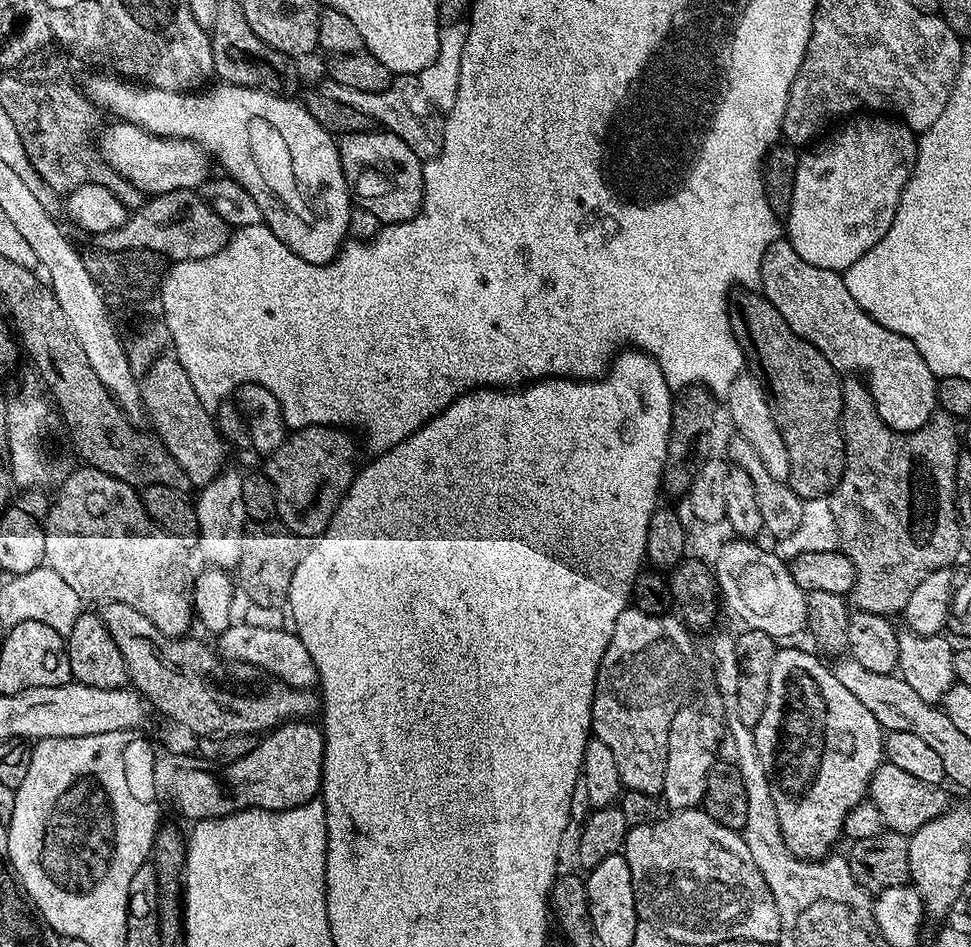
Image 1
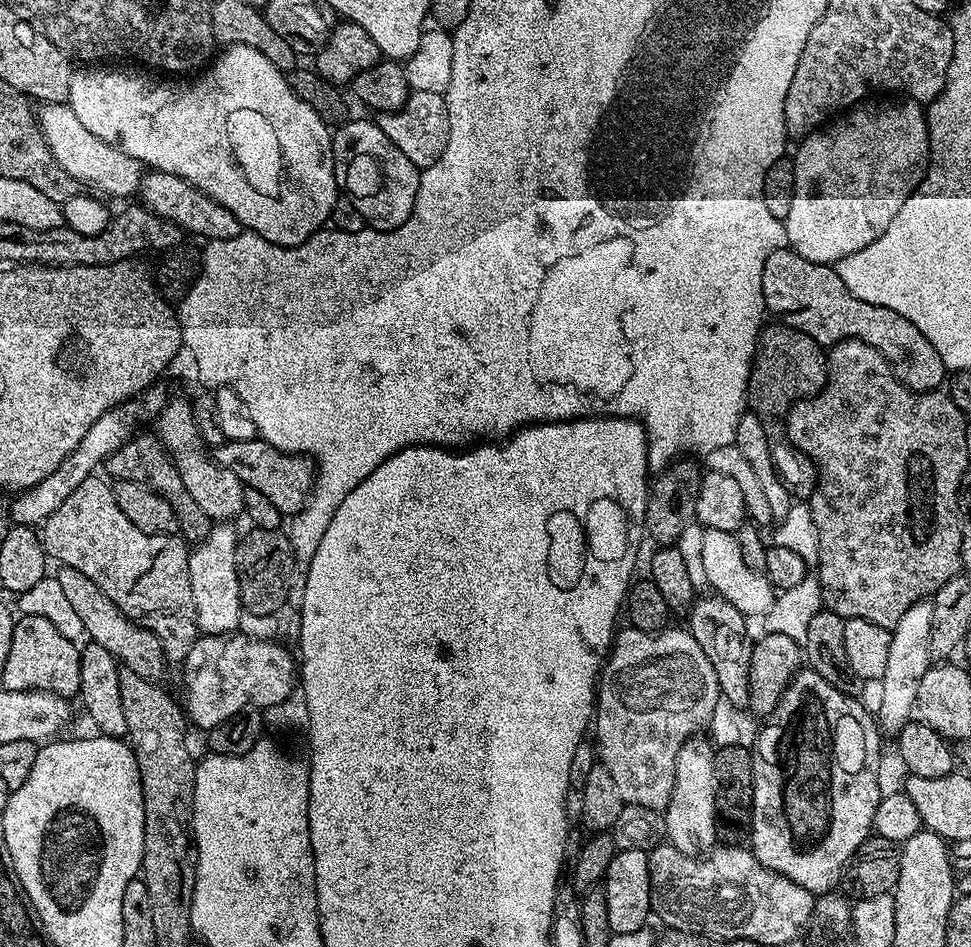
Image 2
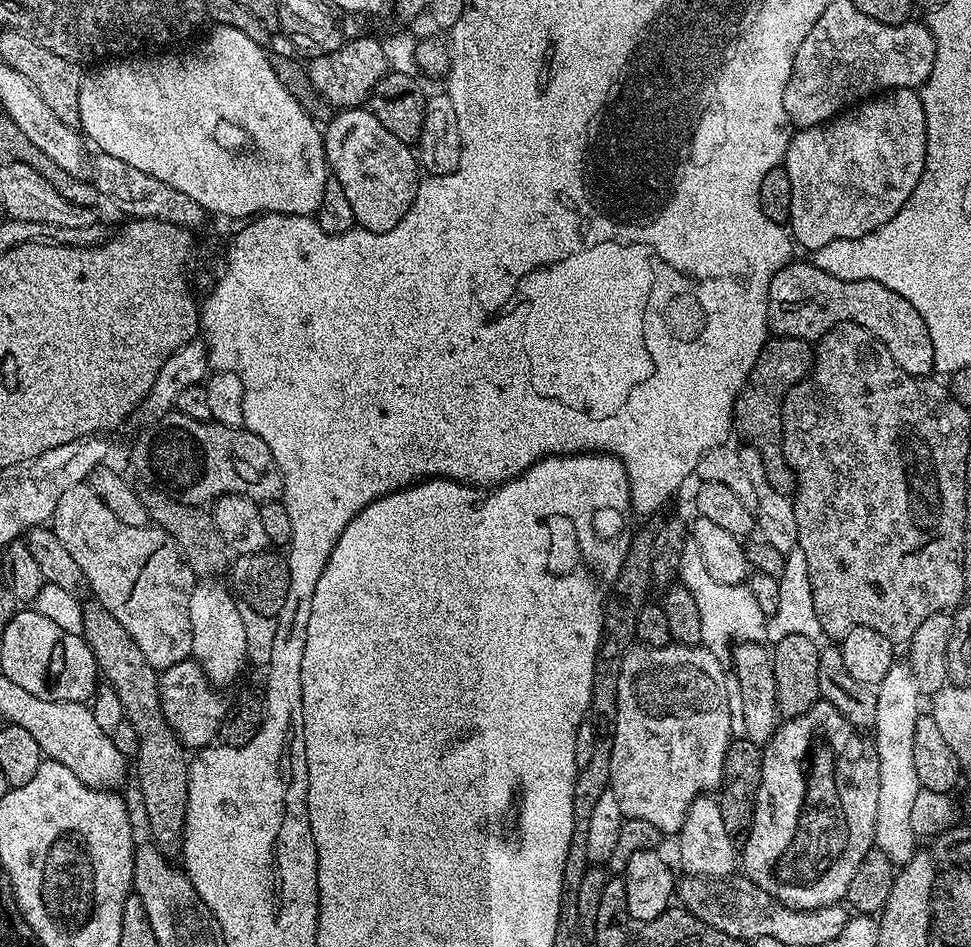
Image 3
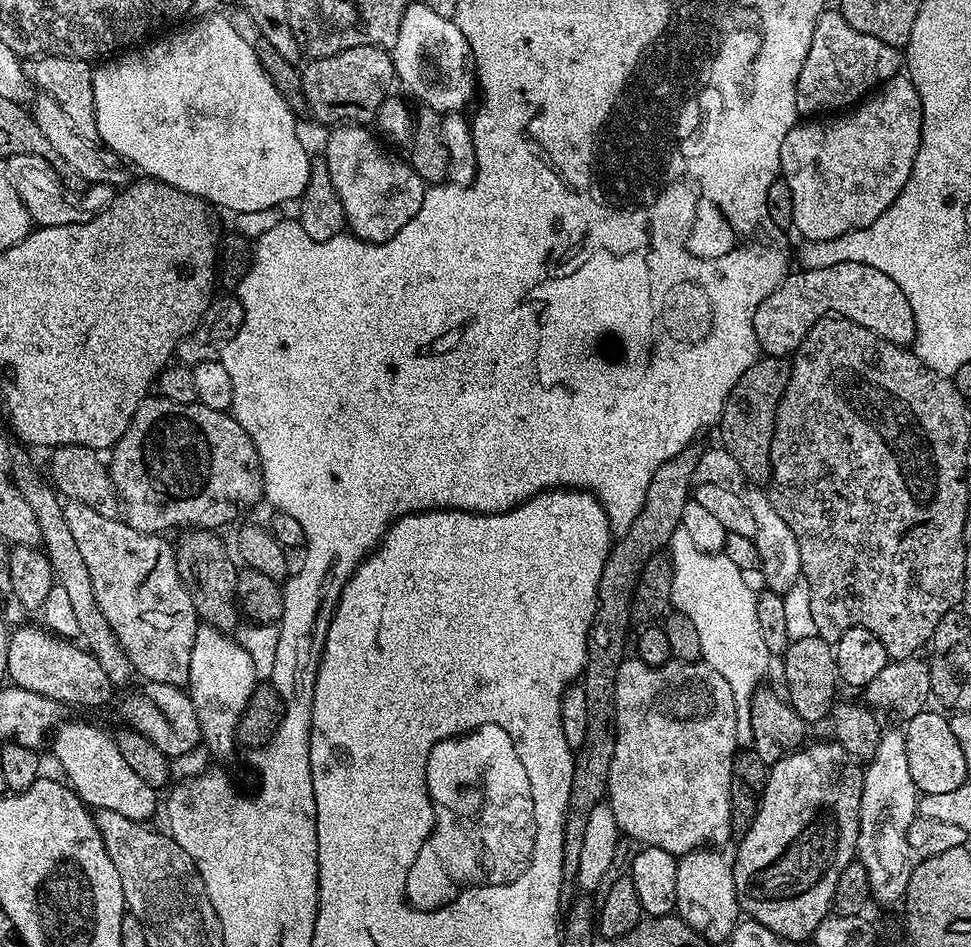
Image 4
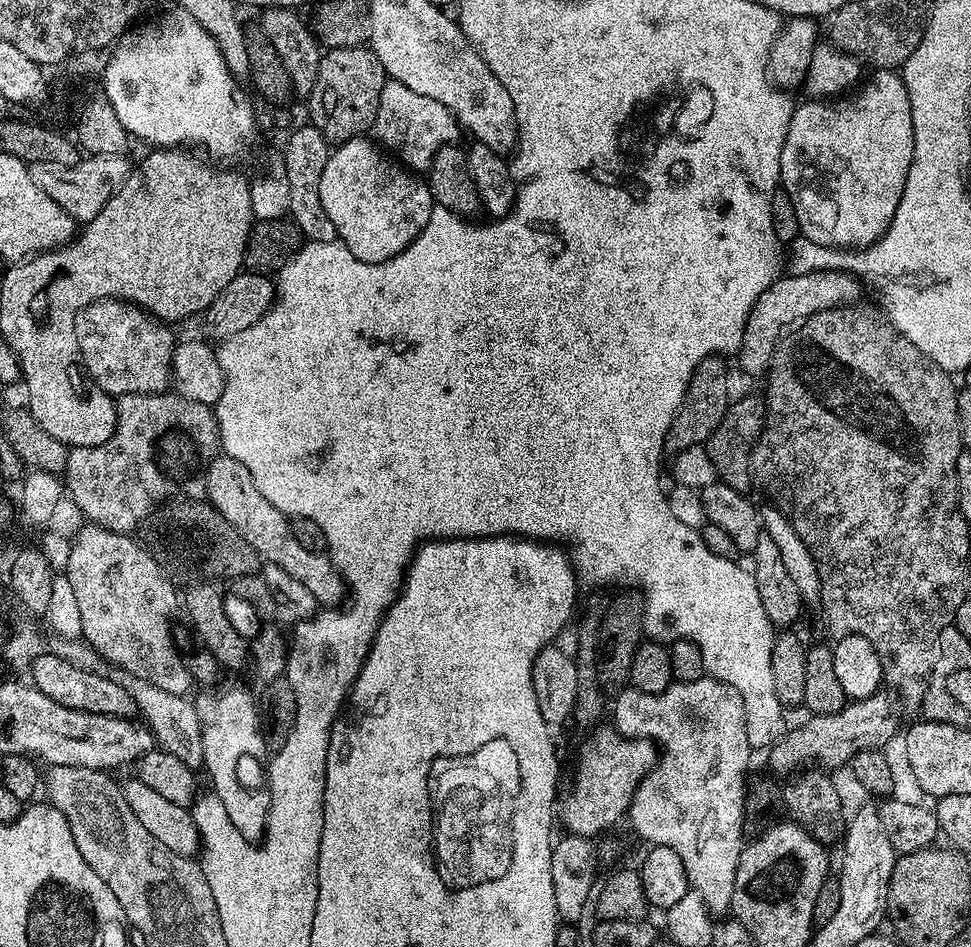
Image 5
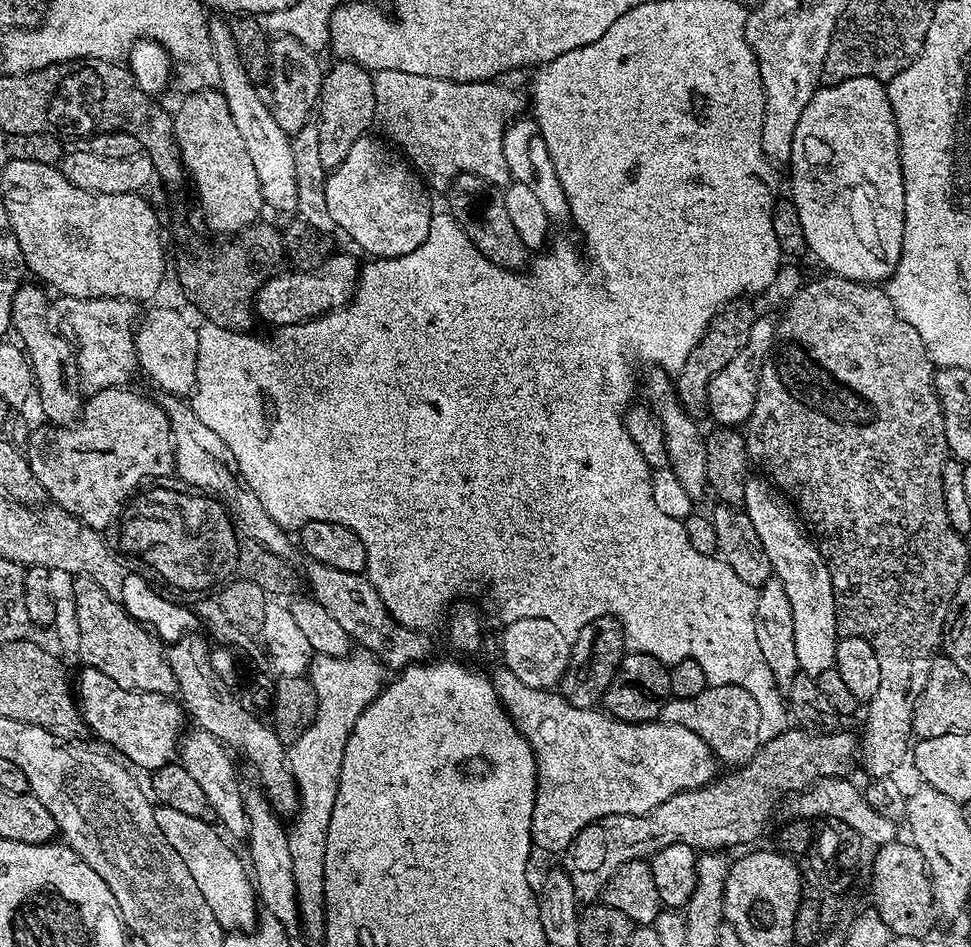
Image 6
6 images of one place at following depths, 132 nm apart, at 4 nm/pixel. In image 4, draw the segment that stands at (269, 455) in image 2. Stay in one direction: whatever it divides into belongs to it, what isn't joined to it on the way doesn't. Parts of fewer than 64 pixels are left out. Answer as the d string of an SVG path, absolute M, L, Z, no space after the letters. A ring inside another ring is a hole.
M161 394L149 395L138 406L126 434L111 449L110 456L108 473L120 496L122 519L139 532L164 534L167 528L184 530L189 526L220 530L239 514L240 508L261 503L264 494L260 459L248 431L235 416L210 410L210 406L199 402L179 404Z

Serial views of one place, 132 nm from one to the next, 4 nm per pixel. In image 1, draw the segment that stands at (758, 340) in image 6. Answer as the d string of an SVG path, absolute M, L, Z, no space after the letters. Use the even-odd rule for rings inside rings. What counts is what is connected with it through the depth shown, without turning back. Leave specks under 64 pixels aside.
M781 238L775 240L775 242L768 247L766 254L762 254L760 288L762 289L763 296L774 306L774 310L778 310L778 314L782 314L782 318L786 318L786 326L790 326L790 330L794 330L794 334L798 334L803 340L815 346L826 358L826 362L830 362L830 366L834 366L837 372L841 374L859 374L862 377L864 383L868 385L868 392L872 396L872 401L876 403L876 409L882 418L882 422L888 428L893 428L896 432L916 432L932 417L932 413L937 411L936 386L938 377L930 370L930 366L926 366L926 358L922 358L918 346L913 340L906 338L902 333L882 326L874 318L870 318L870 314L866 314L862 310L862 306L858 306L858 302L854 302L854 298L850 298L850 290L846 290L846 282L841 273L835 272L834 270L822 270L822 266L810 266L810 262L806 262L806 258L798 258L794 246L789 244L787 239Z

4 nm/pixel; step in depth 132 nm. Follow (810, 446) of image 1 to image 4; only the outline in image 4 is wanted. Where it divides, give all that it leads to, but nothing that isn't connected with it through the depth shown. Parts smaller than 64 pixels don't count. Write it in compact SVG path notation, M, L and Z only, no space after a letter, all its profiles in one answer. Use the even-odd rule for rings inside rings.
M761 355L750 366L750 370L746 370L742 378L738 378L728 401L724 403L718 421L719 443L734 457L734 462L738 462L749 485L764 486L772 479L770 442L774 438L776 407L786 390L791 373L791 363L785 357Z

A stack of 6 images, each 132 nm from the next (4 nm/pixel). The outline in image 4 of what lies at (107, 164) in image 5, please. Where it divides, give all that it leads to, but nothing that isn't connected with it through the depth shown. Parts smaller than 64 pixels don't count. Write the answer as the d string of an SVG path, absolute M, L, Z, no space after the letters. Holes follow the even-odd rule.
M18 154L7 157L8 177L18 190L26 210L31 214L37 225L49 228L50 226L66 226L67 224L84 224L94 218L111 202L114 195L113 185L88 184L84 191L77 194L69 188L58 186L58 177L55 168L40 156Z

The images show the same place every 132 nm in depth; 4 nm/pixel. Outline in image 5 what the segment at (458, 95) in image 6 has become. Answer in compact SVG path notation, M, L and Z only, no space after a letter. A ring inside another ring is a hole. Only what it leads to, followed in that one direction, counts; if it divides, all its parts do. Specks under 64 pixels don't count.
M391 78L385 79L382 98L378 98L375 132L375 139L385 149L393 148L388 150L409 170L426 170L442 146L455 144L461 139L459 136L462 136L456 116L446 106L442 106L442 102L434 102L434 98L426 98L426 94L418 94L415 90L410 90L410 86L402 86L402 82Z

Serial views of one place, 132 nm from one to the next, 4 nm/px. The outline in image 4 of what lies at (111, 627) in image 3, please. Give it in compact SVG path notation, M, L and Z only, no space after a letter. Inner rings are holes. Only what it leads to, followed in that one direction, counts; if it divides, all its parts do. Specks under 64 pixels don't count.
M16 446L12 452L12 468L10 475L16 484L16 489L30 502L30 510L34 510L34 518L38 518L40 527L40 538L42 541L42 551L52 563L52 574L55 583L63 586L66 594L70 594L70 603L73 606L78 626L82 630L80 640L83 647L92 653L94 658L98 658L98 666L106 670L106 678L114 686L128 684L134 680L132 663L130 658L122 650L114 630L110 630L110 622L106 622L106 614L102 614L98 606L98 597L94 595L94 582L90 582L90 570L83 560L82 554L78 551L78 542L74 542L74 534L70 534L70 526L66 526L64 517L64 504L55 488L46 483L46 476L32 465L32 460L28 457L29 449L24 446Z

